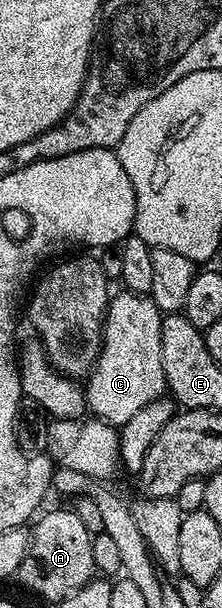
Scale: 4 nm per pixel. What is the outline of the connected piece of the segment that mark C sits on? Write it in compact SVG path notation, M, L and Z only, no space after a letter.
M119 291L107 303L107 315L103 318L103 347L95 360L95 367L86 378L85 396L87 408L98 420L109 425L122 427L141 407L149 407L158 397L164 396L167 389L165 367L161 367L161 323L164 314L152 303L150 296L142 293Z

